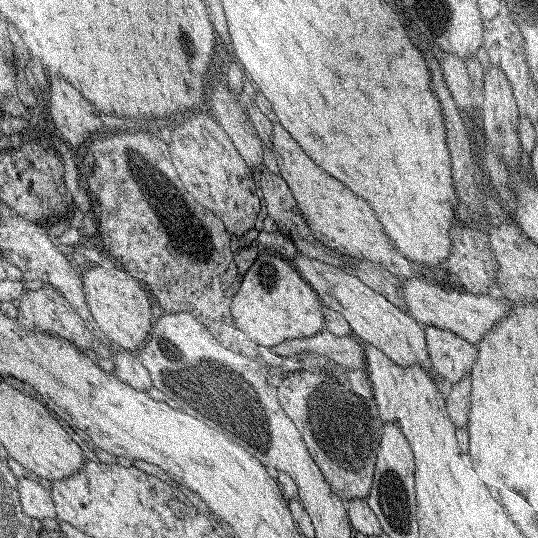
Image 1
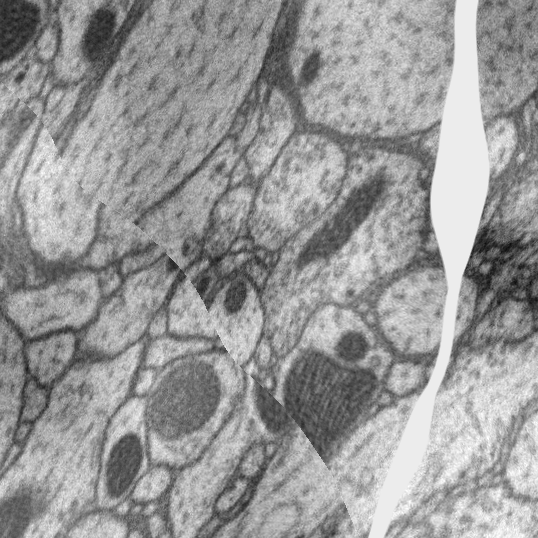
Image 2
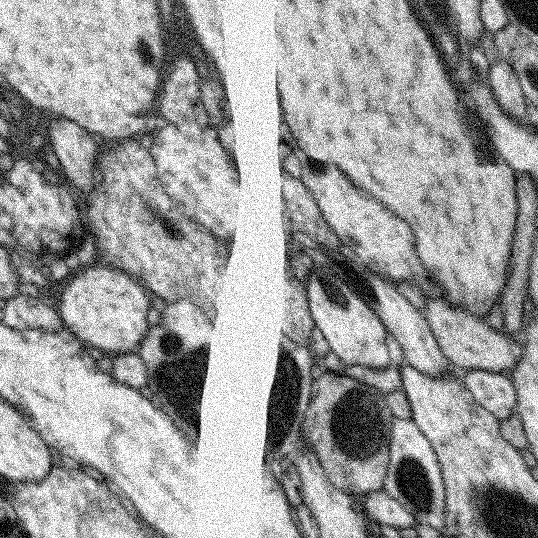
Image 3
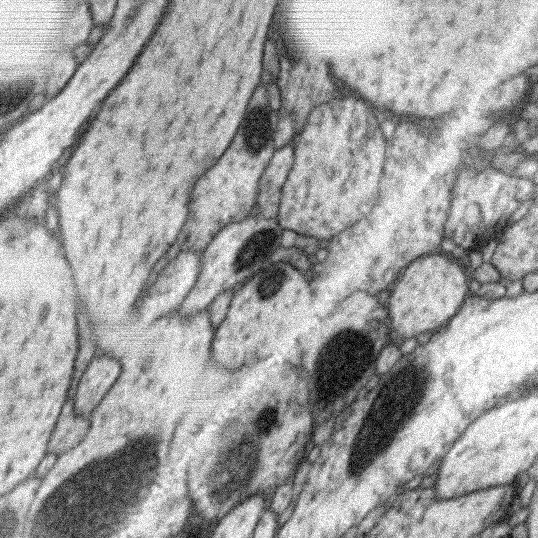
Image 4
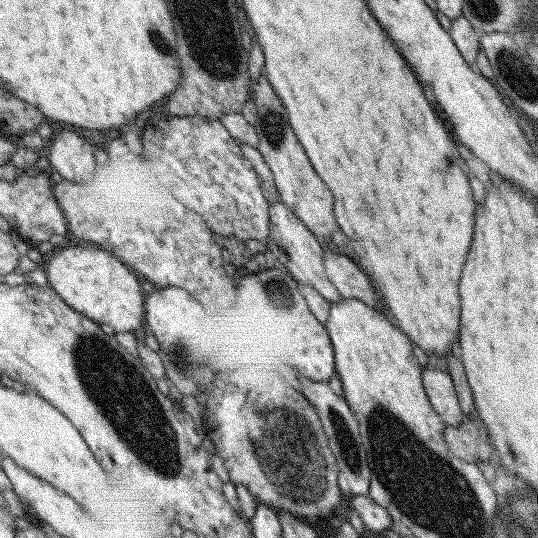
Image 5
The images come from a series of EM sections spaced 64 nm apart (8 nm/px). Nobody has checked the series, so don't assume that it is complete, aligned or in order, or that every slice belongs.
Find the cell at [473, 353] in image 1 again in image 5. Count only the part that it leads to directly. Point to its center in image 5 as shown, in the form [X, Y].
[439, 387]

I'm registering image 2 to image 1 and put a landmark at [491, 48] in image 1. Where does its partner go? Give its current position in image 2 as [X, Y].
[35, 90]

